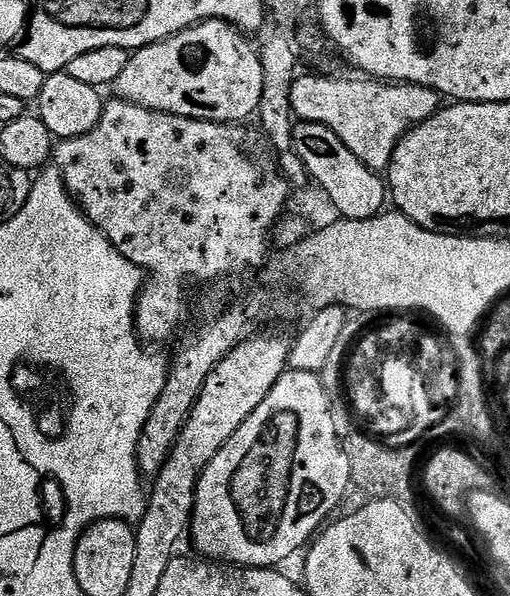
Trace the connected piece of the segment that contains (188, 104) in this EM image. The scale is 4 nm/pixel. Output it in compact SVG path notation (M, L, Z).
M202 21L178 35L148 45L145 49L135 50L129 56L122 75L118 75L110 87L111 92L116 92L113 94L119 100L195 121L228 125L232 121L244 121L247 117L255 118L262 99L263 65L257 46L252 46L247 40L251 41L241 30L226 21Z

